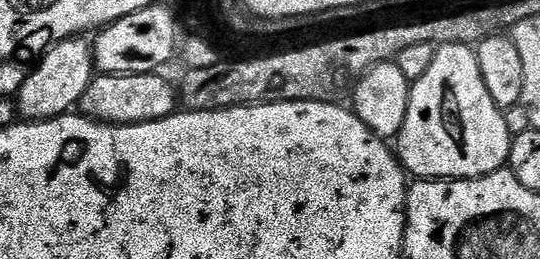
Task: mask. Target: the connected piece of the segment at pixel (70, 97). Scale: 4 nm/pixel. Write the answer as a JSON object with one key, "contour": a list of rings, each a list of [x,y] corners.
{"contour":[[[72,38],[52,44],[34,65],[35,72],[34,68],[28,71],[25,86],[21,86],[17,97],[17,112],[24,121],[52,120],[68,115],[78,105],[96,75],[92,45],[83,40],[86,39]]]}

